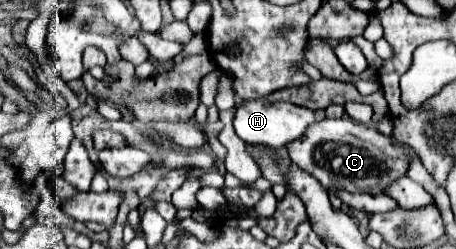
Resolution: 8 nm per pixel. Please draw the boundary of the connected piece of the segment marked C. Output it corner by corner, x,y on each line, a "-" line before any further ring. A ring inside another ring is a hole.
320,119
306,129
300,141
292,141
286,149
292,163
314,175
326,189
338,187
352,193
382,193
384,187
402,177
408,167
408,155
402,149
394,149
386,135
352,119

